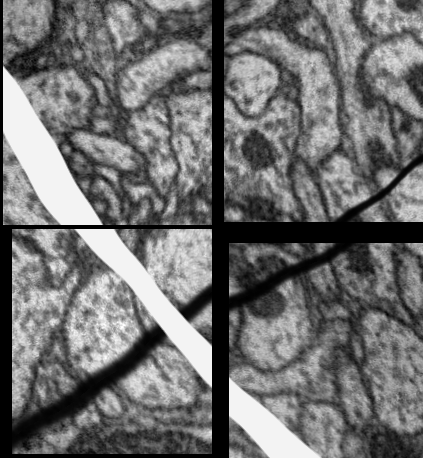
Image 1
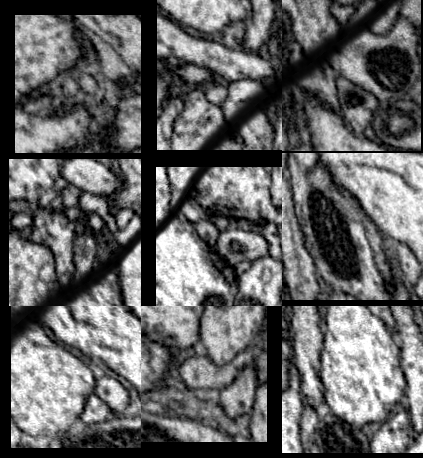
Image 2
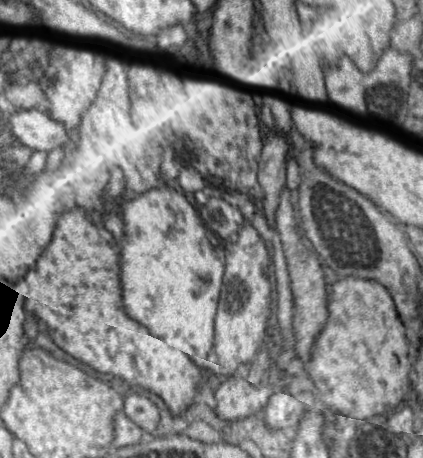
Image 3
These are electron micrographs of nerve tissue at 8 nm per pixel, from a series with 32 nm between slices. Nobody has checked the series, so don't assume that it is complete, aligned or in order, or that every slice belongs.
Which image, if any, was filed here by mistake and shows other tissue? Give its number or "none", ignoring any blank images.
none

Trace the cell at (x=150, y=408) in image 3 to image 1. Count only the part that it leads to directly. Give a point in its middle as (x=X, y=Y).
(x=110, y=404)

